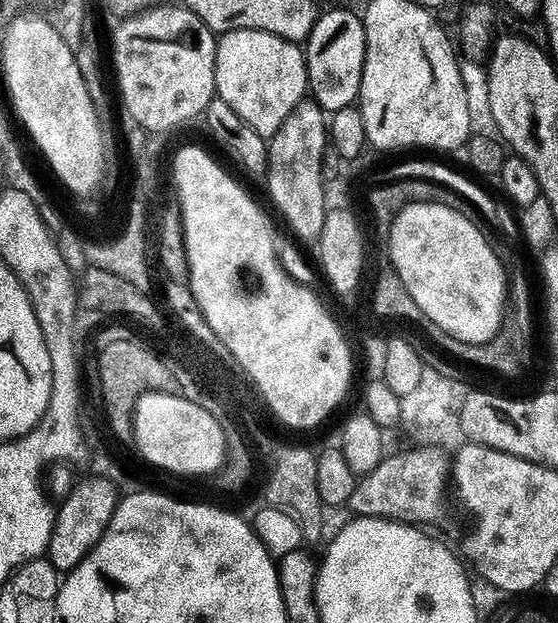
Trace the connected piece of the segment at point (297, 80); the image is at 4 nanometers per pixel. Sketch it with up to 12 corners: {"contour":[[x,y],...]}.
{"contour":[[216,42],[216,95],[271,141],[309,95],[301,45]]}

